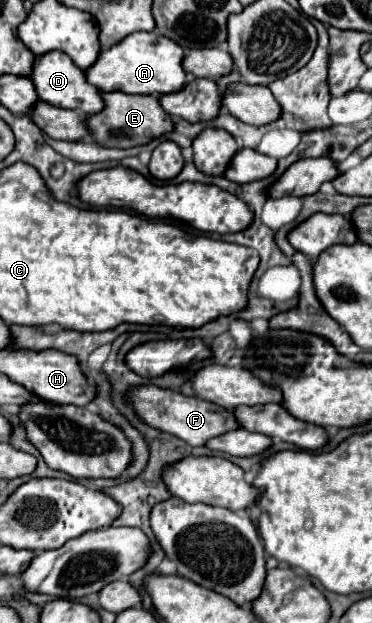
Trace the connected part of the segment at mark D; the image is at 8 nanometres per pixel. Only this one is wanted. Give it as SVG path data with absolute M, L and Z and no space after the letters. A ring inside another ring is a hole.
M51 52L51 56L39 56L39 68L35 68L35 76L31 76L31 80L39 92L39 98L57 108L69 108L85 116L93 116L101 112L105 106L99 88L89 84L85 72L77 68L69 56L63 56L63 52Z

